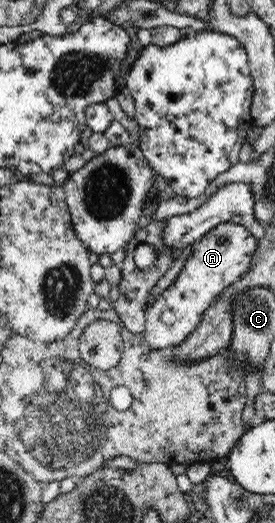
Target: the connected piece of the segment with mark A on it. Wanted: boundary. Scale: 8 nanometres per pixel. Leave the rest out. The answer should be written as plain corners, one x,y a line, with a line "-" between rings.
221,223
189,247
188,258
177,278
161,291
146,311
142,336
153,349
177,347
200,326
203,314
215,303
226,287
249,271
258,241
237,223

